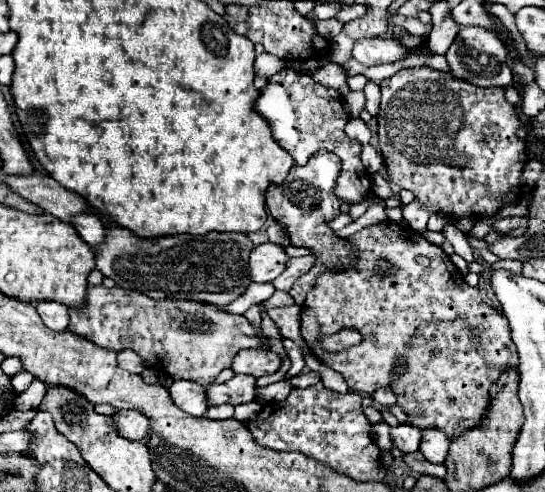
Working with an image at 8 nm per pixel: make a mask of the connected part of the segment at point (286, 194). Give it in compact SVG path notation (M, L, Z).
M317 151L309 159L307 165L303 165L303 167L293 165L287 179L281 185L271 183L267 189L269 215L285 227L285 231L291 239L291 245L309 247L313 251L313 255L317 255L317 265L307 275L297 279L289 291L297 305L303 305L305 295L309 293L309 289L313 289L313 285L321 273L325 273L329 269L343 271L343 269L355 265L355 253L357 253L355 245L351 245L351 241L345 237L337 237L333 233L333 229L329 227L329 221L335 219L337 215L341 215L341 211L339 211L341 201L335 195L335 185L337 185L339 173L341 173L339 157L335 157L335 153L331 153L331 151Z

